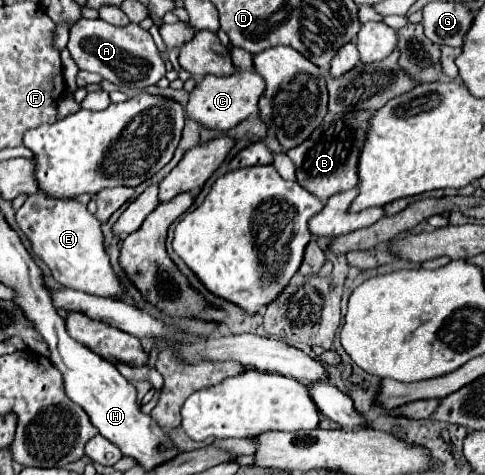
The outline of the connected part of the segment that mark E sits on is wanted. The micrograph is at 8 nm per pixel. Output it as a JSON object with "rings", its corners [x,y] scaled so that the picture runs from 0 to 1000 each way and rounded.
{"rings":[[[70,406],[33,444],[33,469],[62,507],[62,528],[70,541],[91,549],[107,583],[144,608],[165,608],[202,625],[247,629],[260,621],[260,604],[247,596],[243,579],[227,558],[227,541],[214,528],[214,495],[206,486],[206,465],[181,448],[177,432],[140,419],[103,419],[87,406]]]}

